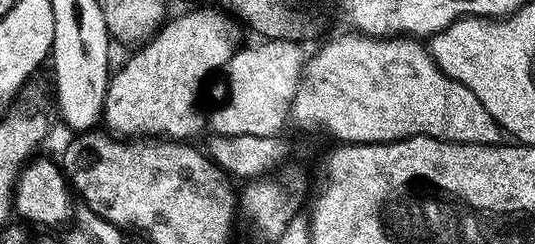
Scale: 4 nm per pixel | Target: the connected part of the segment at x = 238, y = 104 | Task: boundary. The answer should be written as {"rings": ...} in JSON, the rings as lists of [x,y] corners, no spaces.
{"rings":[[[285,41],[262,42],[262,45],[246,50],[235,51],[227,65],[224,67],[225,73],[228,73],[228,98],[222,110],[213,112],[211,118],[208,118],[208,126],[216,136],[220,135],[254,135],[270,136],[277,135],[278,131],[285,122],[288,122],[290,111],[290,99],[293,99],[294,92],[297,89],[298,78],[296,74],[289,72],[288,45]]]}

